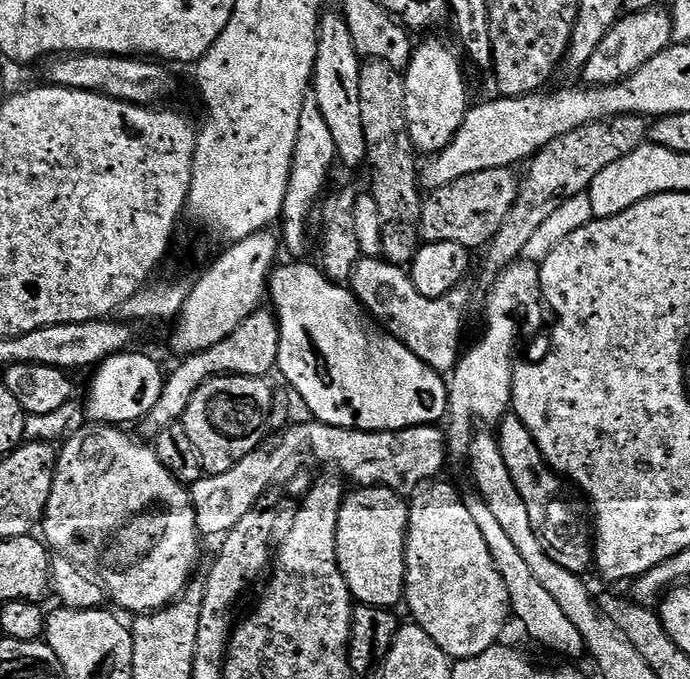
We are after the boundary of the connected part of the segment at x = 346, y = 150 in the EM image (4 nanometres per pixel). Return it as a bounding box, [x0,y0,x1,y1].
[312,11,368,169]

